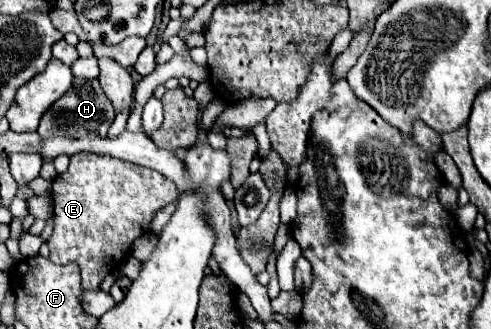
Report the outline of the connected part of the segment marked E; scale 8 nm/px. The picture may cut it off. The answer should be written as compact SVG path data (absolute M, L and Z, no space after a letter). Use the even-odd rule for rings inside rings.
M81 152L73 154L69 168L65 174L59 174L53 178L53 234L47 240L49 246L49 260L53 264L69 264L75 262L81 268L83 276L83 290L99 290L99 284L103 278L117 266L121 264L129 252L131 244L145 232L151 230L151 220L157 210L167 206L179 196L175 184L165 178L161 172L137 166L113 156L101 156L101 154L91 154L91 152Z

